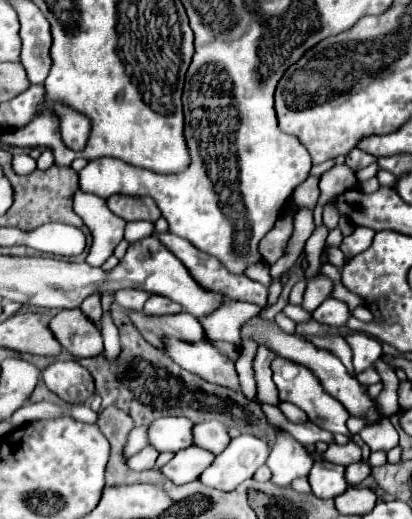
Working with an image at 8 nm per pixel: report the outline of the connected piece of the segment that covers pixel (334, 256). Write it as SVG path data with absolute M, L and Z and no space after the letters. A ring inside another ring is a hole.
M330 246L330 248L326 250L326 258L328 258L328 262L332 262L336 268L342 268L344 262L346 262L346 258L344 258L344 254L342 254L342 250L340 250L338 246Z

